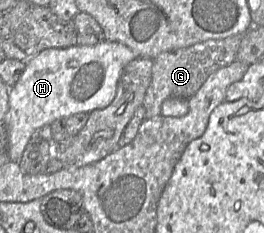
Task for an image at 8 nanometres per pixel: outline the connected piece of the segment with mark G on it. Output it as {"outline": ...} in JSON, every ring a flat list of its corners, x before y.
{"outline":[[243,35,220,40,208,40,174,51,163,52,153,59,151,83,146,91,143,107,146,119,160,116,162,103,172,97,190,98,208,77,236,60]]}

